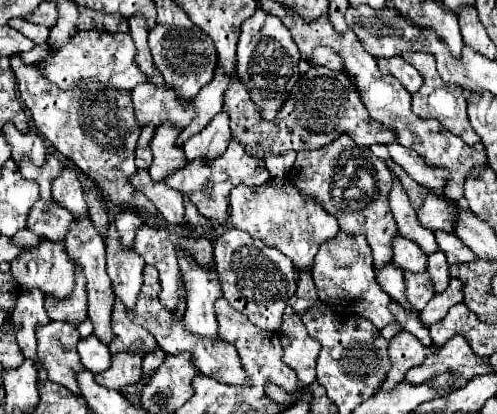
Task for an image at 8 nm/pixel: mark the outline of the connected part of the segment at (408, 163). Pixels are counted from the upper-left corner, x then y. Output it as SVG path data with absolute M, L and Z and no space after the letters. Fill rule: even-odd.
M391 142L387 144L387 150L391 160L399 164L415 182L427 188L443 190L443 172L435 172L435 168L427 168L427 164L423 164L423 160L419 160L419 156L411 152L411 148L401 146L399 142Z

